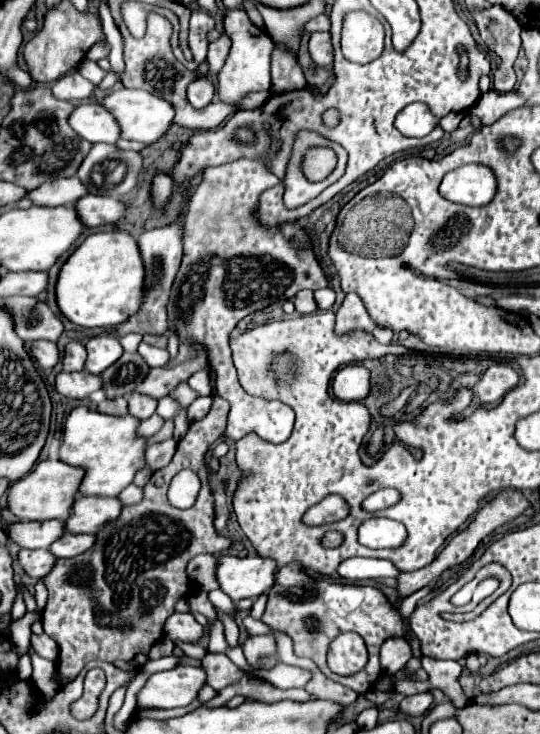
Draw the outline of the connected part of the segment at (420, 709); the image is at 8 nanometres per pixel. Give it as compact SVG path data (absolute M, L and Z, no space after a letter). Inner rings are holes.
M420 693L420 695L412 695L412 697L404 697L398 705L398 711L402 715L410 715L410 717L420 717L426 713L426 709L432 703L432 695L430 693Z

